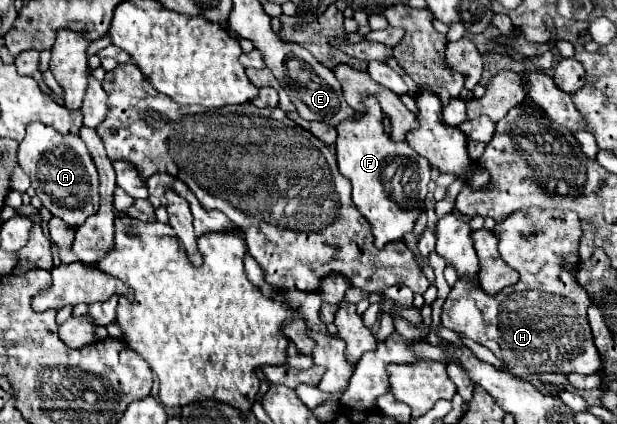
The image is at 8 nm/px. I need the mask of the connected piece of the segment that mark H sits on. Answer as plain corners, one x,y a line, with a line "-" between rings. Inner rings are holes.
533,208
533,210
529,210
529,212
511,214
511,218
505,218
501,224
497,224
495,230
497,230
497,238
499,238
499,254
501,254
501,258
503,258
511,268
515,268
515,270
519,272
519,276
521,276
519,282
517,282
515,286
509,286
507,290
501,290
501,292
495,294
495,296
489,296
489,294
485,294
483,290
475,290
475,286
467,286
467,282
459,282
459,280
457,280
455,288
451,288
451,292
449,292
449,296
447,296
445,304
443,304
441,324
443,324
445,328
457,332
457,334
463,334
463,336
467,336
467,338
471,338
471,340
475,340
475,342
487,346
487,348
503,362
503,366
507,368
507,372
517,374
519,378
527,378
529,374
549,372
549,364
553,364
555,372
563,372
563,374
569,374
569,372
595,374
595,372
599,372
599,366
601,366
601,362
599,362
599,352
595,350
595,344
593,344
593,338
591,338
591,326
589,326
589,322
587,322
587,308
591,306
591,300
587,298
587,292
577,284
575,274
571,274
571,272
567,272
567,270
561,268
563,258
565,258
567,254
571,254
571,250
575,250
575,254
577,254
577,248
579,248
581,222
579,222
577,214
571,212
571,210
551,210
551,212
545,212
545,210
535,210
535,208

